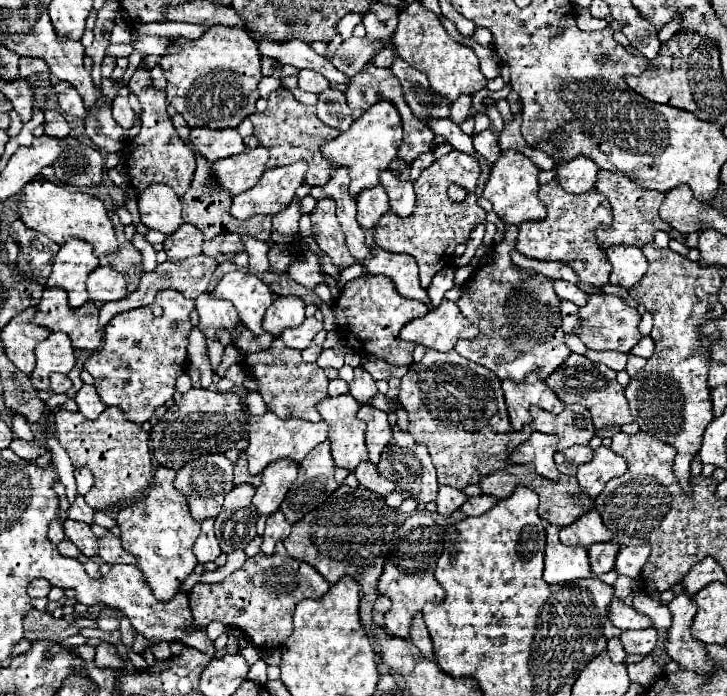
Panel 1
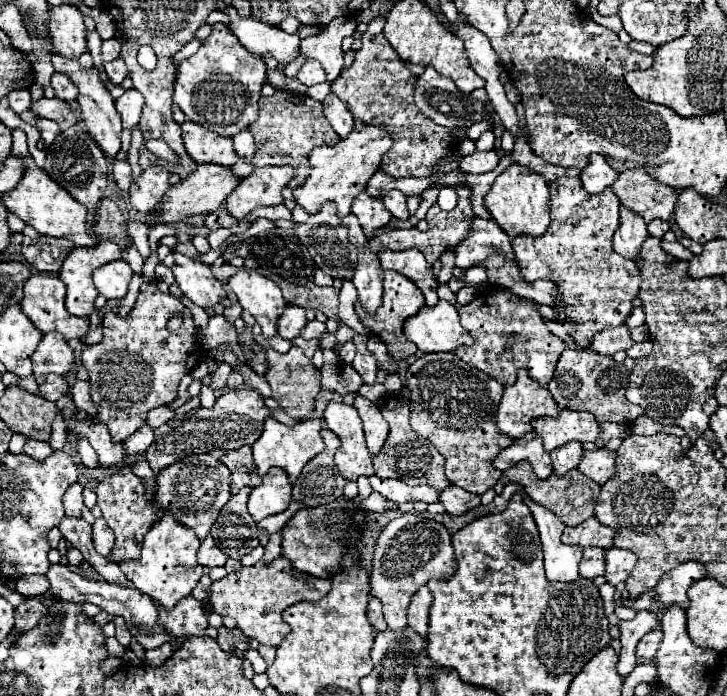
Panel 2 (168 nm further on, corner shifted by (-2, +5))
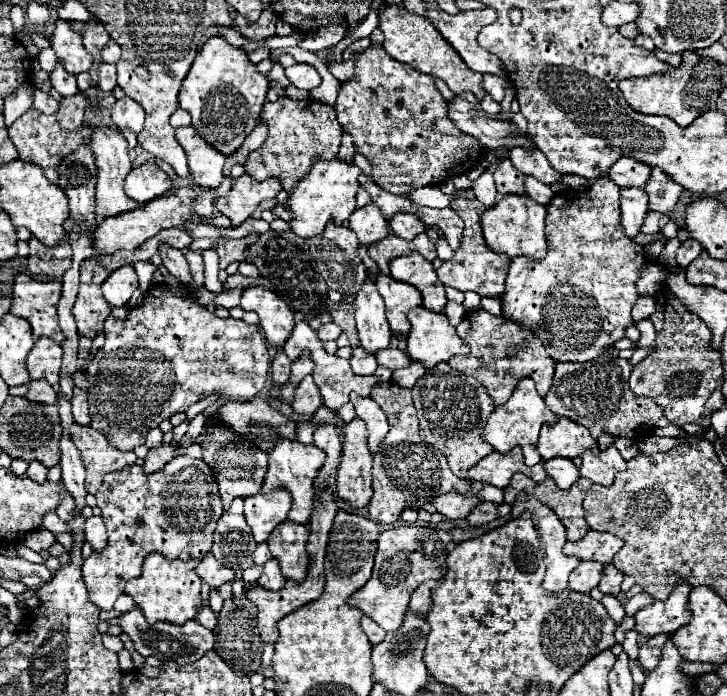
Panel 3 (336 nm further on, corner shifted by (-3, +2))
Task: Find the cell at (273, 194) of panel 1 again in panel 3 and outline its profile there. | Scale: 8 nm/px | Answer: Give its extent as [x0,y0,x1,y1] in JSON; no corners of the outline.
[215,173,281,227]

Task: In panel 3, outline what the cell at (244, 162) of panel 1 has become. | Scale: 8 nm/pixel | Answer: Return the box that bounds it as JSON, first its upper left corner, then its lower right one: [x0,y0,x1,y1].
[93,187,197,255]

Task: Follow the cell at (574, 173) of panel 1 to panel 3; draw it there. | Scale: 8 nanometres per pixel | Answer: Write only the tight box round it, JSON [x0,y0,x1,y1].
[607,157,651,189]

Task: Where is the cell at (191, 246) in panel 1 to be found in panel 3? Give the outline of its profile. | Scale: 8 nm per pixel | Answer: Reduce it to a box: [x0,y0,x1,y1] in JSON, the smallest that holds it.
[187,251,203,287]

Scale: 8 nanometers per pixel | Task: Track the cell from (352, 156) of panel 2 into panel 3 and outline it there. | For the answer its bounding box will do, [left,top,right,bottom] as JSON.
[275,157,361,239]

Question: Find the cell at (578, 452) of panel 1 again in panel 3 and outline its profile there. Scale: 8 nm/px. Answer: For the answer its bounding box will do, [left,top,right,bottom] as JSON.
[545,457,579,489]

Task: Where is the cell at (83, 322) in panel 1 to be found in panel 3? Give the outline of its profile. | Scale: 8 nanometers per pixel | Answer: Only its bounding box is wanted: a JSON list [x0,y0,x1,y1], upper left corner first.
[11,273,65,343]

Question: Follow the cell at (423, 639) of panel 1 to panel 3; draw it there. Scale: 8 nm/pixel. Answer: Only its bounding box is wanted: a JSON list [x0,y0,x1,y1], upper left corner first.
[409,581,435,617]

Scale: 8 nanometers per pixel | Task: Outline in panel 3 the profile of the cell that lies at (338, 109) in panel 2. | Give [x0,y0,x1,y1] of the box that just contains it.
[339,133,355,161]

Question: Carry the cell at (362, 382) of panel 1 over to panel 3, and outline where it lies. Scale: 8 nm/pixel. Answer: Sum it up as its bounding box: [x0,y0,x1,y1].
[349,347,377,375]

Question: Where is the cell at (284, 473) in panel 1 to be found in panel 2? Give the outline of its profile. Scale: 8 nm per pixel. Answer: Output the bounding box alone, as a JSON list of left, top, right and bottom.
[248,468,292,522]

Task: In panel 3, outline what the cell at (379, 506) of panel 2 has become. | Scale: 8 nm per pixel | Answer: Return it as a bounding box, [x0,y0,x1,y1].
[369,381,503,525]

